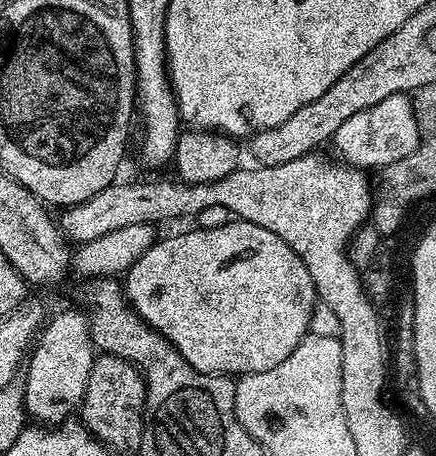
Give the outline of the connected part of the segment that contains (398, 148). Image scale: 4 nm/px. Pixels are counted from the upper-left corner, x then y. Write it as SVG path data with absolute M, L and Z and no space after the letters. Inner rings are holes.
M393 97L385 100L384 104L376 105L372 111L354 114L354 118L346 118L346 122L342 122L342 126L338 126L338 130L332 135L330 141L331 147L336 147L336 152L343 163L361 170L383 170L387 164L398 162L398 158L406 158L406 154L410 154L420 144L420 133L418 125L413 124L412 112L409 112L408 104L400 97Z

